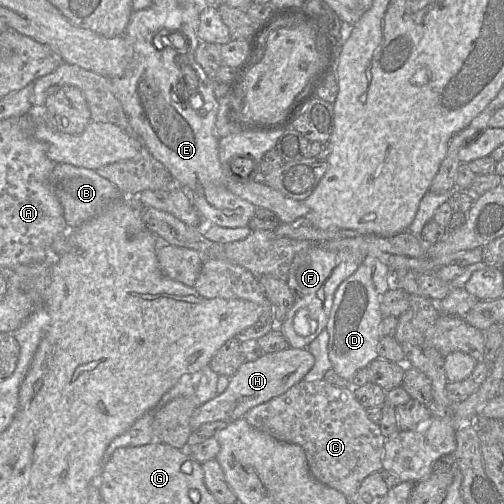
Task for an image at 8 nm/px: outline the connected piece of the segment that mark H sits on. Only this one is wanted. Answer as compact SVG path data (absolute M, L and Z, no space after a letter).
M286 348L263 354L255 361L244 361L238 371L230 377L226 390L197 407L190 417L192 431L205 423L215 421L232 422L242 418L246 412L259 404L285 393L303 380L315 363L315 357L307 348Z

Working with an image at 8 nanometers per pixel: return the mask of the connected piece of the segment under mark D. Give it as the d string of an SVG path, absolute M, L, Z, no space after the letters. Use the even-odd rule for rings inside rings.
M366 256L358 269L338 286L334 294L333 305L329 314L325 331L329 334L328 356L332 369L342 378L351 380L353 375L361 368L378 358L377 345L381 339L380 310L381 297L392 287L391 269L373 256Z

